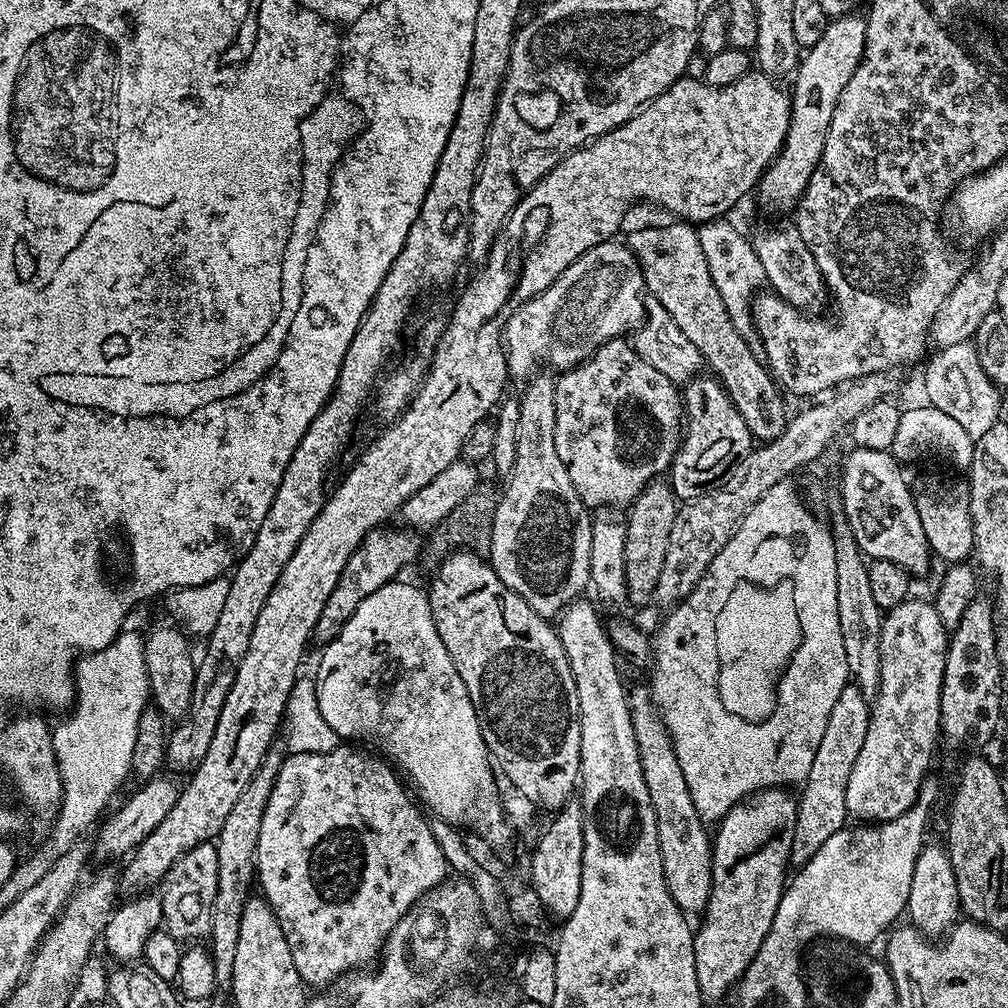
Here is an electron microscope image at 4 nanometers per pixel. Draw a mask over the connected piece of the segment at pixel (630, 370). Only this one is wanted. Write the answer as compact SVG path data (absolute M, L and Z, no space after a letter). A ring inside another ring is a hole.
M627 339L606 342L589 360L561 371L556 380L554 446L558 446L558 458L562 458L578 498L589 510L630 505L644 487L671 469L672 459L680 448L678 437L685 416L681 389L642 359Z

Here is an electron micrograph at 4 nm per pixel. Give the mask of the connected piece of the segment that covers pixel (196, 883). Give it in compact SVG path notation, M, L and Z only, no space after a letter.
M215 843L199 844L182 854L158 888L164 915L163 927L179 942L196 942L211 930L211 908L218 890L218 854Z

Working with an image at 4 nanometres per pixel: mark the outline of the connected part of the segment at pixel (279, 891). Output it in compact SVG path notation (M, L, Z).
M338 746L329 752L314 754L285 755L278 770L269 801L266 802L265 813L262 815L262 828L259 831L255 859L255 879L259 891L278 918L278 926L282 926L282 934L286 934L286 942L290 942L290 958L294 958L294 966L298 966L298 974L304 979L305 985L320 990L341 979L345 974L359 969L377 959L378 953L384 947L384 941L394 930L394 926L417 904L432 888L437 888L449 879L450 869L446 858L434 834L428 825L429 817L420 813L421 805L415 799L404 793L400 785L401 777L394 771L393 765L387 759L373 754L371 751L359 752L356 746Z

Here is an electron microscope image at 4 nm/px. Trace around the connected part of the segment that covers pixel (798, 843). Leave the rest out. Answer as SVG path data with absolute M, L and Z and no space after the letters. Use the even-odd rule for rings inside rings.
M849 682L842 694L838 694L834 707L830 709L830 722L826 722L822 742L818 742L818 754L814 754L810 774L798 792L794 842L790 857L793 865L803 866L807 860L814 858L818 846L822 846L822 842L826 842L830 834L845 827L849 819L846 810L846 782L850 782L850 770L854 770L854 762L862 750L862 742L866 742L869 715L869 697L864 696L860 688Z

